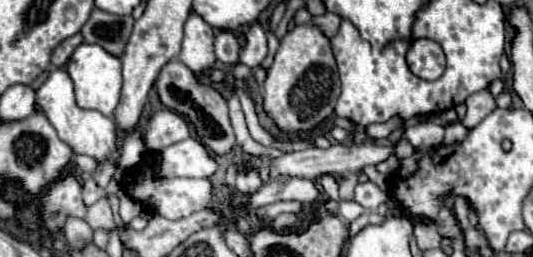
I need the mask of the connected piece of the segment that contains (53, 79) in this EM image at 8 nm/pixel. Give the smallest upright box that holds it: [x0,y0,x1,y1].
[37,68,119,164]

